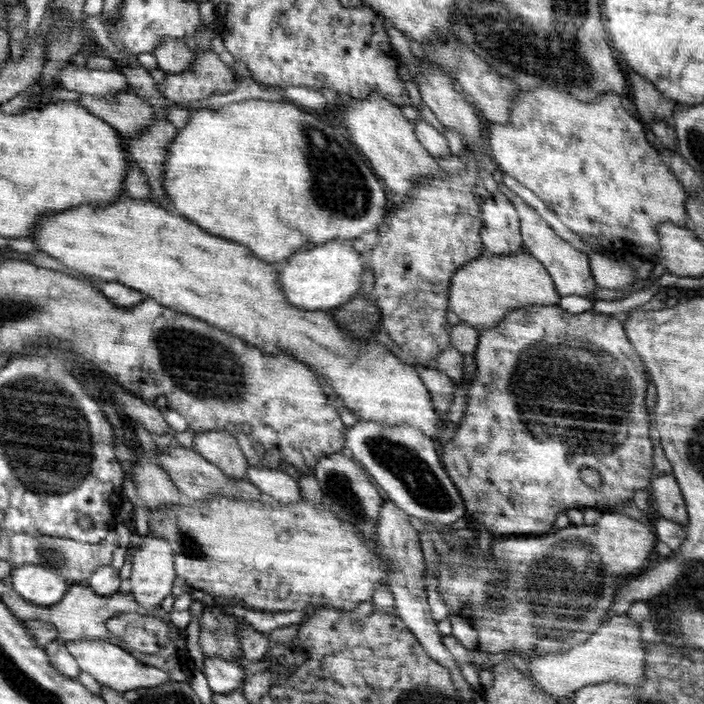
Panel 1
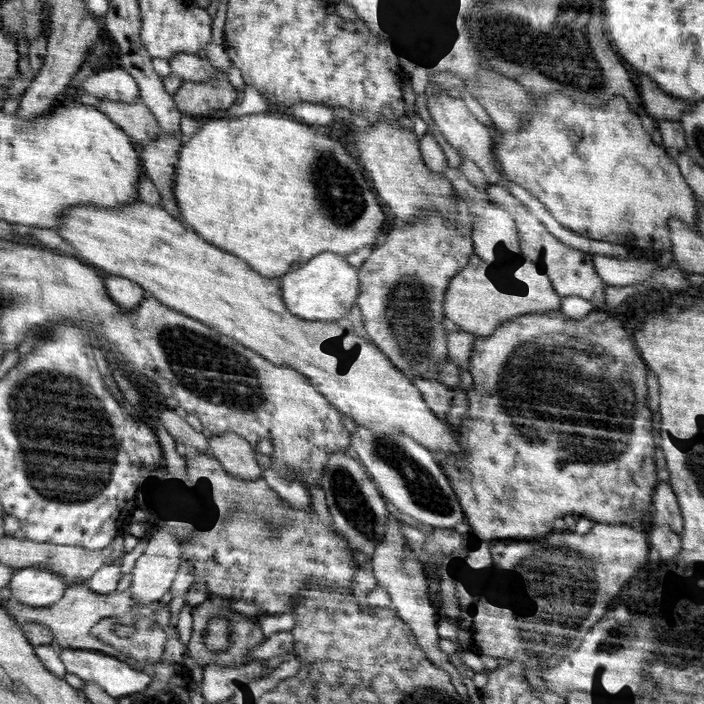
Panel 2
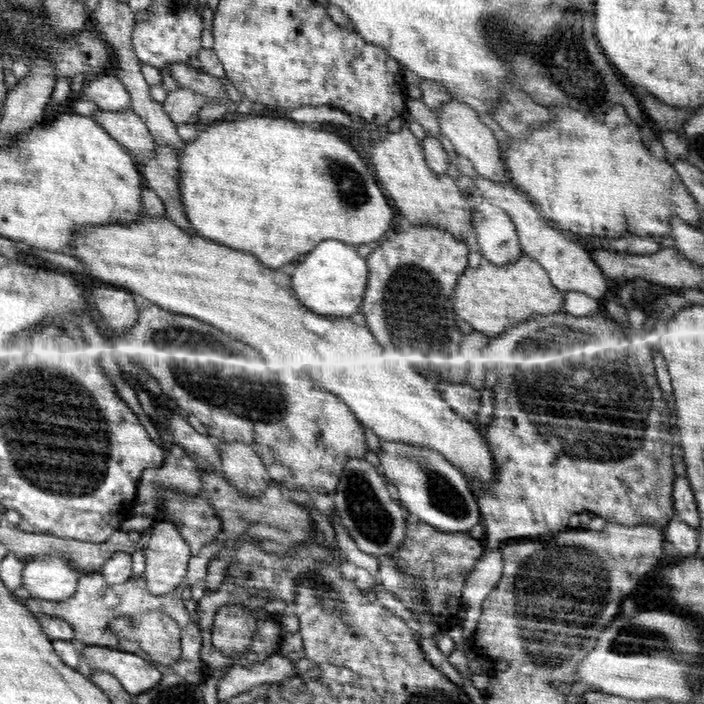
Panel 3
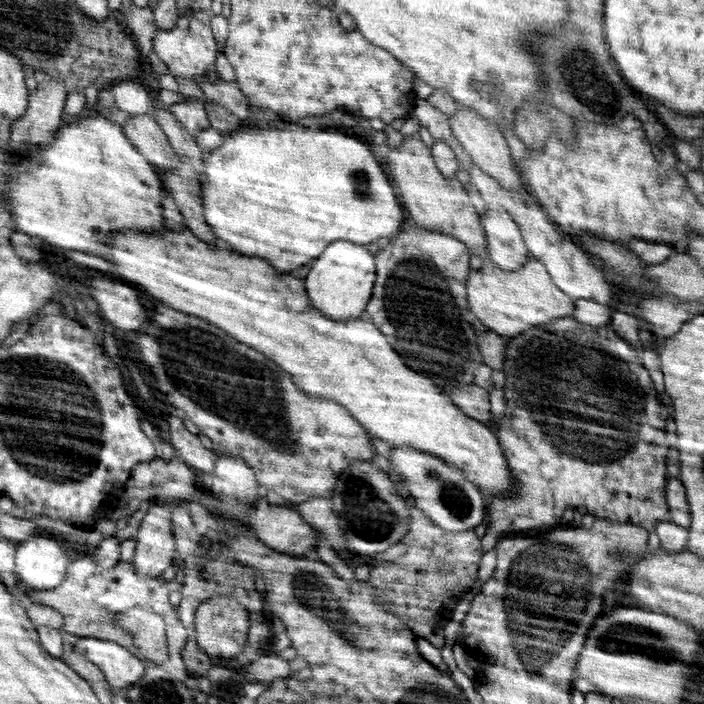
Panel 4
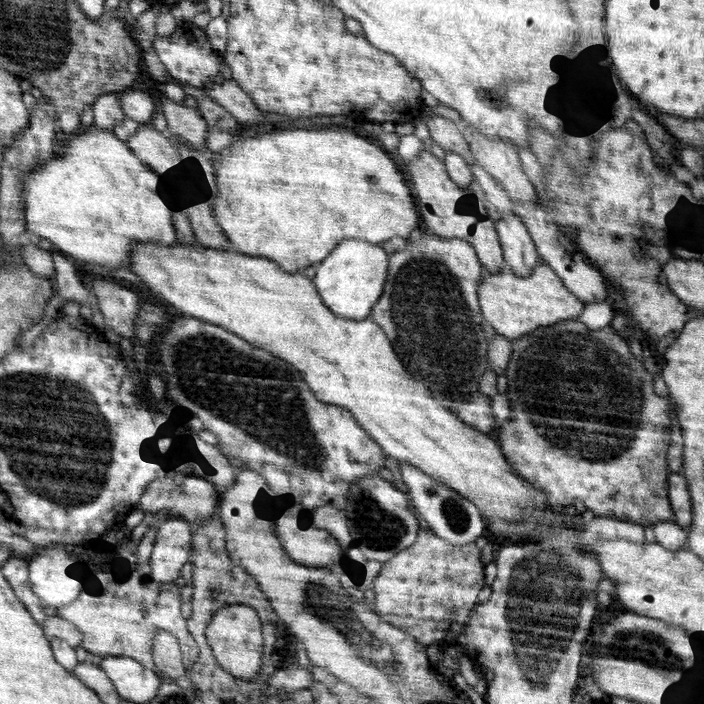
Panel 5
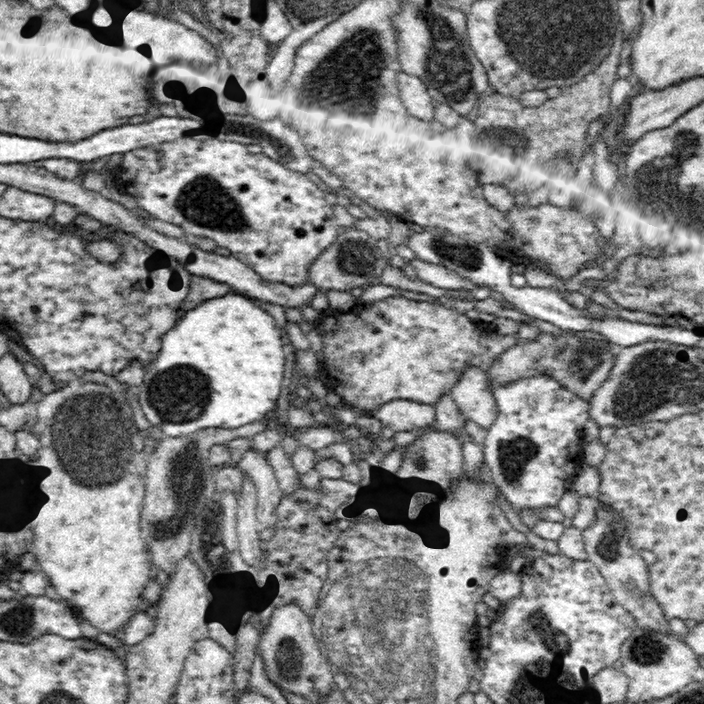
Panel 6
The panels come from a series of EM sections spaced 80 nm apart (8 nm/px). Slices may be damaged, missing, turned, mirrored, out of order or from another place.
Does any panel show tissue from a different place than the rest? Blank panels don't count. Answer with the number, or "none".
6

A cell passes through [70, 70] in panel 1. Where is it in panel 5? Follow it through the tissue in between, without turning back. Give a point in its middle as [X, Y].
[138, 106]

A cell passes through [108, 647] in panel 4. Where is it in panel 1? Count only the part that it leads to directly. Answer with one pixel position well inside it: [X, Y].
[113, 666]

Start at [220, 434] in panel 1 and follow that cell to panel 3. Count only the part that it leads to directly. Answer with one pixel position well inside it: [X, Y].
[247, 471]

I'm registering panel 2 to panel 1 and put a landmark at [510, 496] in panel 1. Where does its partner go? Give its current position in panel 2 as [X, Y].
[504, 500]

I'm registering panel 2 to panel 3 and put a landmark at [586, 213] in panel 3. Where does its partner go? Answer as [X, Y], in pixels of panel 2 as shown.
[592, 218]

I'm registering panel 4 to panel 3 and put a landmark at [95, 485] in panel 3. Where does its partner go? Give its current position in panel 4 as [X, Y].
[86, 471]

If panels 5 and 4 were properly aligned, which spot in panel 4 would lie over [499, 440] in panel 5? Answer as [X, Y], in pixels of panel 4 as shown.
[506, 436]

